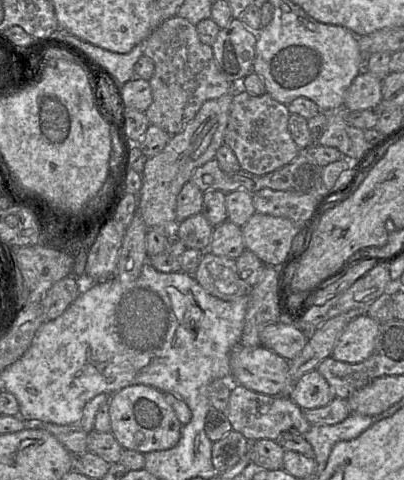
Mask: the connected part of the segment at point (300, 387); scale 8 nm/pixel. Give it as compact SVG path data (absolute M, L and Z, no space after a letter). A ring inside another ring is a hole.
M314 369L296 382L290 398L301 409L311 410L328 405L336 396L326 379Z

